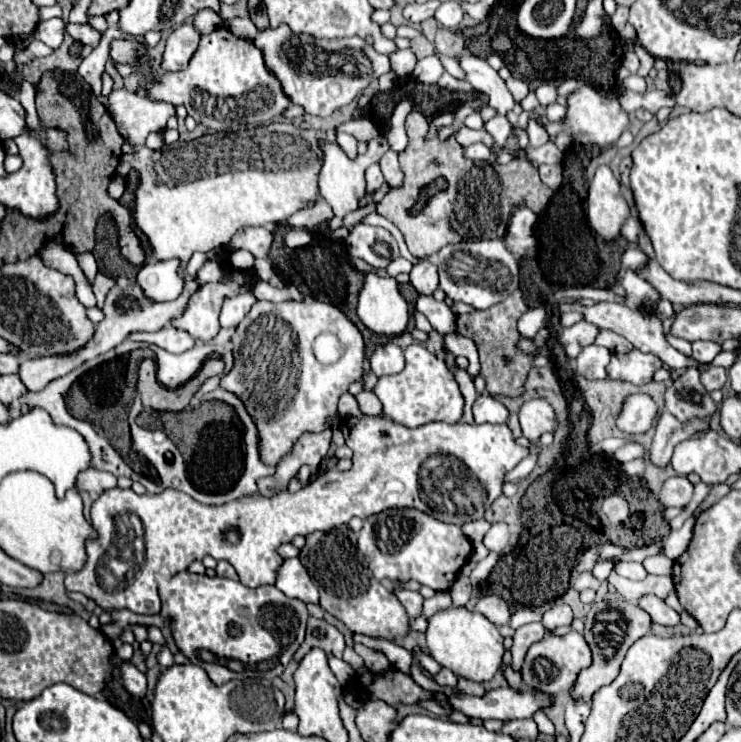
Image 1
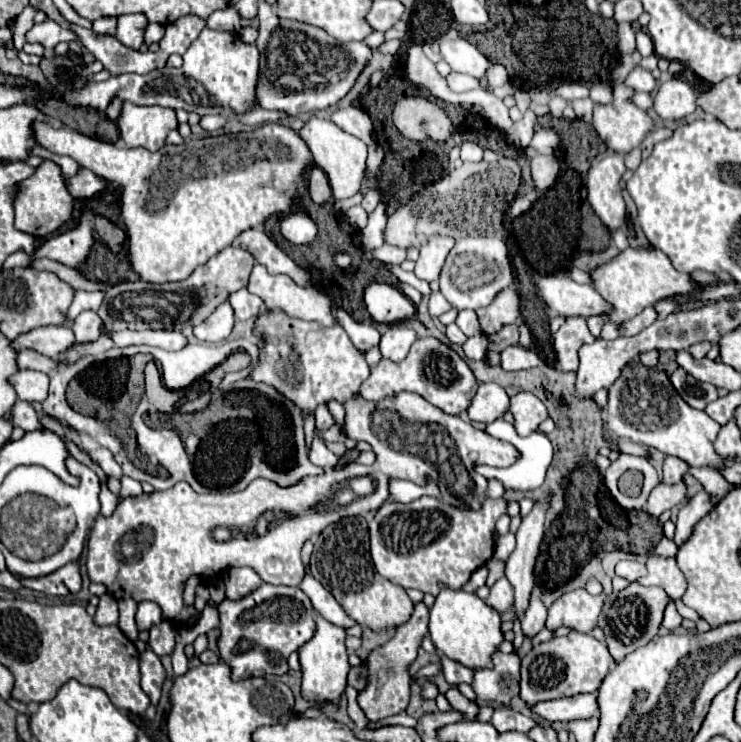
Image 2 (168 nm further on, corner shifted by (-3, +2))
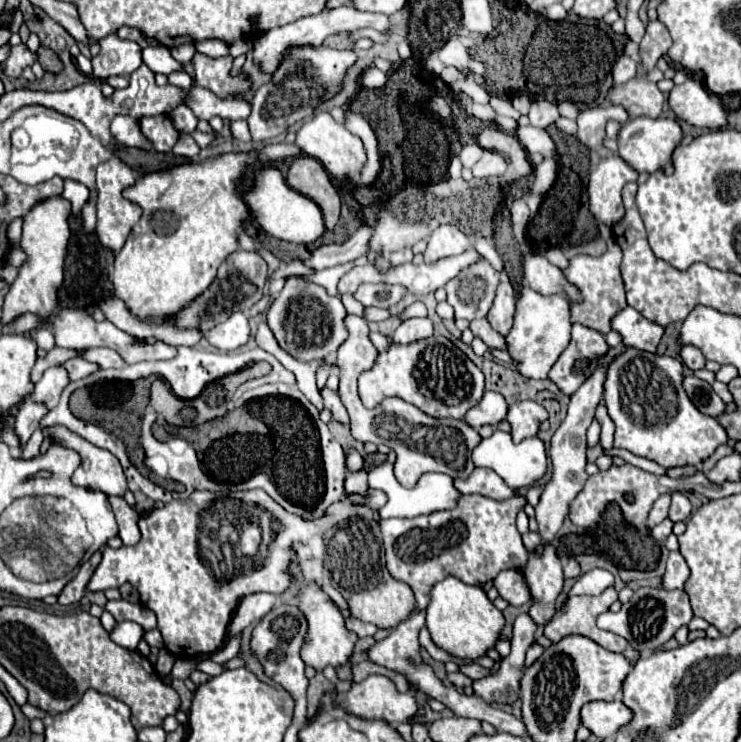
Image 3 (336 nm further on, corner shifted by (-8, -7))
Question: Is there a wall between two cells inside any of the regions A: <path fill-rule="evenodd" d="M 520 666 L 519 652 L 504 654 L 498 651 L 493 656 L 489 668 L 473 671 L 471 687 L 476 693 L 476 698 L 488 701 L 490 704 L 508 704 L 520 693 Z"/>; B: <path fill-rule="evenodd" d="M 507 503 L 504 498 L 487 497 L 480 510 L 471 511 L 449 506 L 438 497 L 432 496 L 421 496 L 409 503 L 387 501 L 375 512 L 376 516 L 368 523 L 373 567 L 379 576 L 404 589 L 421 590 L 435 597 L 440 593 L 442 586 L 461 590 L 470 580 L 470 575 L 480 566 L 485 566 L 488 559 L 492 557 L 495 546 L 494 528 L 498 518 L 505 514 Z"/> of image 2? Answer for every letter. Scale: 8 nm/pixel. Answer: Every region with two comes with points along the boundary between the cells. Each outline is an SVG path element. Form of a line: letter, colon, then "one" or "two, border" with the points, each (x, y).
A: one
B: one

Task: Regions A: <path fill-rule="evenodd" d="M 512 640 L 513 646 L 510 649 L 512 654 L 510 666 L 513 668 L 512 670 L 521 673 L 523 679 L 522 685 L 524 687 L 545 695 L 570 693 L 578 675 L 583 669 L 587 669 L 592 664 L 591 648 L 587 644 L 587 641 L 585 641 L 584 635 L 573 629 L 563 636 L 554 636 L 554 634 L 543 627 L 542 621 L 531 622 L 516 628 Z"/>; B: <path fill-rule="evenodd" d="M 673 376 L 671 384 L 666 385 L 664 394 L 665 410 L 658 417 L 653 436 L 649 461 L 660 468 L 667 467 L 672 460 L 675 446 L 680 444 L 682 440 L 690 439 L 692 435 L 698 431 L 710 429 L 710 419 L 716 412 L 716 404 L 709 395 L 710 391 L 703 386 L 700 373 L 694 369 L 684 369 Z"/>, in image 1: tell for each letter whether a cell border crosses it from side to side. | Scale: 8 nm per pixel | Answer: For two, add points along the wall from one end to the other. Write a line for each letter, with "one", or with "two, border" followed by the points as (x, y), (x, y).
A: two, border (548, 632), (528, 648), (520, 671)
B: two, border (666, 411), (670, 411), (681, 421), (696, 416), (709, 419)

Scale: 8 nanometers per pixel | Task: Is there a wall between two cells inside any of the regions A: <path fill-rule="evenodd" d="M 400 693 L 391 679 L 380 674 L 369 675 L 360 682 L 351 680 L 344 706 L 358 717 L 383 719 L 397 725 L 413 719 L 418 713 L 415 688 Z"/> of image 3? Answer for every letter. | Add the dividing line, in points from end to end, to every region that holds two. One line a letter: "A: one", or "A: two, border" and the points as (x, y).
A: one

